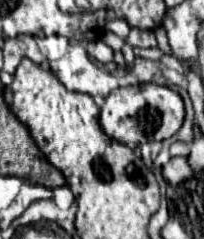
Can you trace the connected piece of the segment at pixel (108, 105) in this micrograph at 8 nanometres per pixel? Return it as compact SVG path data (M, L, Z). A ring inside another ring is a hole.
M139 84L139 86L125 86L125 88L115 88L107 98L105 104L101 106L101 128L103 132L129 146L137 148L139 144L153 142L153 140L165 140L171 138L183 124L185 118L185 108L181 96L167 88L167 86L157 86L157 84Z

